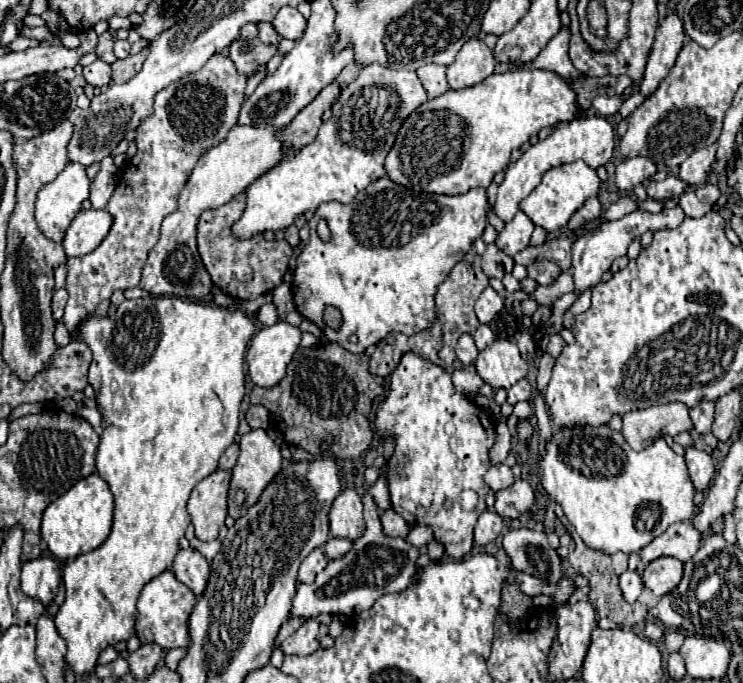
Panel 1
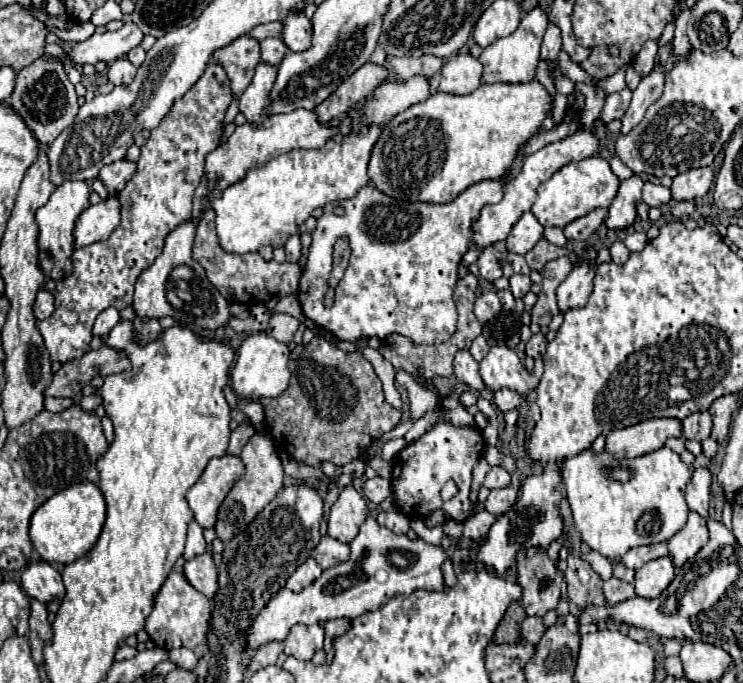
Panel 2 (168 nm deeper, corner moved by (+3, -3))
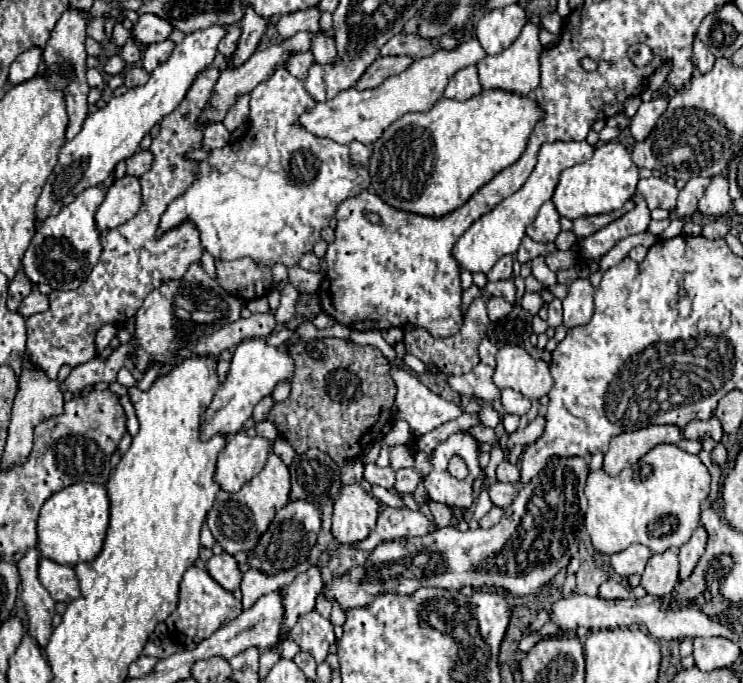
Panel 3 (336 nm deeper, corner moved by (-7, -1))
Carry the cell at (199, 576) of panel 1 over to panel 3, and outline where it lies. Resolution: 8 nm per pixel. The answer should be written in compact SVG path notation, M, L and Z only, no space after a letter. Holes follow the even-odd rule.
M220 554L220 556L212 556L206 564L204 570L228 592L234 592L240 586L240 578L242 572L238 570L236 560L230 554Z

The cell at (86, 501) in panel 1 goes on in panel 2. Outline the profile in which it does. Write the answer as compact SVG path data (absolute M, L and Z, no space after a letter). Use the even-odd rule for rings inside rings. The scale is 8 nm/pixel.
M92 482L74 484L48 498L30 520L30 540L44 562L70 564L82 558L98 540L106 520L106 502L102 492Z

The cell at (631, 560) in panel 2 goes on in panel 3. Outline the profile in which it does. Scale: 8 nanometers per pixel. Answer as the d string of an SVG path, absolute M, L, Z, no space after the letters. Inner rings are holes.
M632 544L624 552L612 554L610 562L612 562L612 568L616 574L620 574L622 578L628 578L632 574L642 574L644 566L650 558L652 558L652 550L648 550L648 546Z

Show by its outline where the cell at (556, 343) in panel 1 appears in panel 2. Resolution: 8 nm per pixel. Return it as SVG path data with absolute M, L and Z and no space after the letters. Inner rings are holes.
M495 345L482 360L482 380L490 390L510 388L526 396L540 382L544 363L539 359L539 370L529 373L516 352L507 345Z

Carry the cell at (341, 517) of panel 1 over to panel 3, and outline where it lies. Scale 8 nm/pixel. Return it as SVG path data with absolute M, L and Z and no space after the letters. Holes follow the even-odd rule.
M350 460L340 468L340 480L342 480L342 492L340 498L336 500L334 506L334 518L332 518L332 534L340 544L354 544L360 542L364 538L368 538L368 534L374 530L376 526L376 518L378 518L378 510L380 504L374 496L370 496L362 486L362 472L364 472L364 464L360 460Z

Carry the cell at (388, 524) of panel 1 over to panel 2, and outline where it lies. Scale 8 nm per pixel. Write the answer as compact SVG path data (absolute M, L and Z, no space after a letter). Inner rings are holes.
M394 510L394 512L380 512L376 520L378 520L380 526L386 526L386 528L390 528L396 534L406 534L410 530L408 518L402 512L398 512L398 510Z

